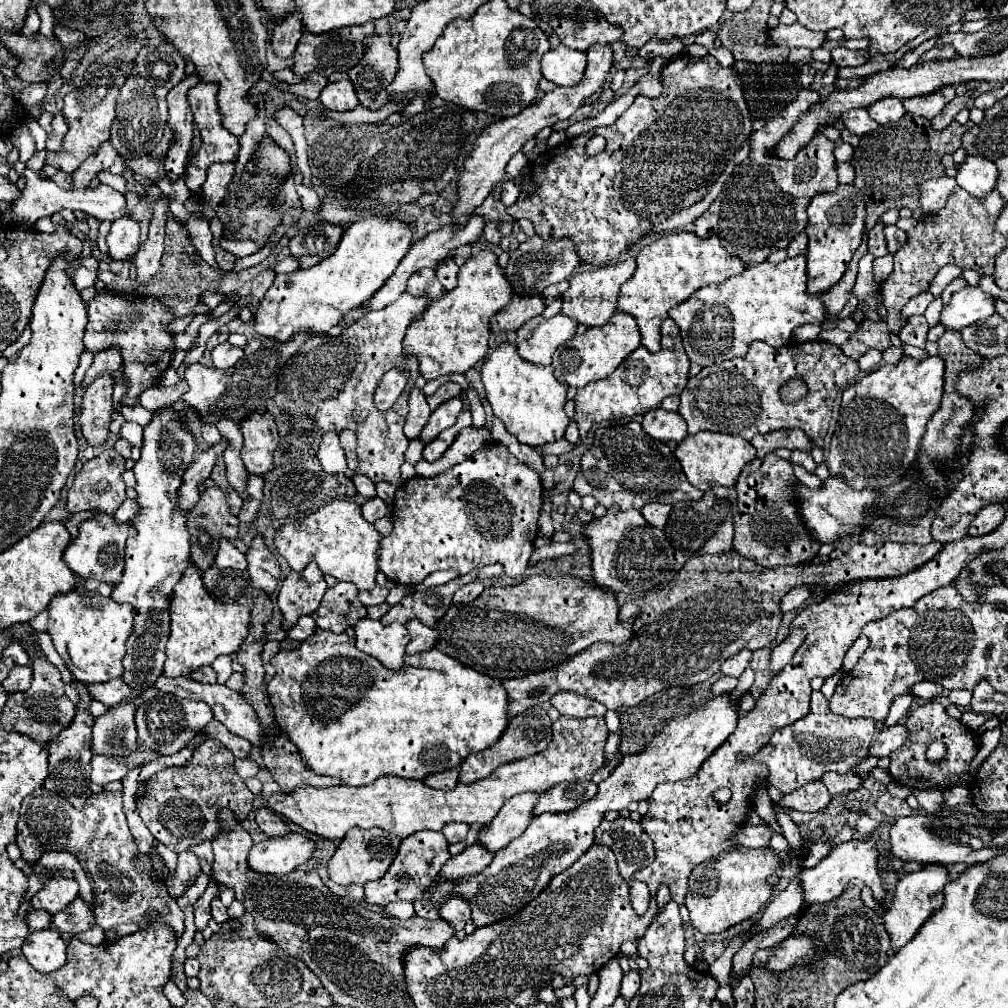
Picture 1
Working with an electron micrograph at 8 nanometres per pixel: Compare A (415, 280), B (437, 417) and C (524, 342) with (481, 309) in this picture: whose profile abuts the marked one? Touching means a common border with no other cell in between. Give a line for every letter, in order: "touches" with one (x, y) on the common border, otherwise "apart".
A: touches (437, 298)
B: apart
C: apart

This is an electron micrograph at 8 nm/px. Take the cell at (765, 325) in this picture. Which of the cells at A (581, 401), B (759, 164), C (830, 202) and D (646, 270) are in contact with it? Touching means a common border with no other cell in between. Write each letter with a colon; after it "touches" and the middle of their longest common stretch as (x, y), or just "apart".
A: touches (681, 338)
B: touches (756, 264)
C: touches (807, 278)
D: touches (704, 286)

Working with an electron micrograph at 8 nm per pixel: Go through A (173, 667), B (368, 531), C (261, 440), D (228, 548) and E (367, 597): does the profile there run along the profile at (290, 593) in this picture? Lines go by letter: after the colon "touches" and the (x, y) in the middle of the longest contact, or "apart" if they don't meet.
A: apart
B: touches (306, 566)
C: apart
D: apart
E: apart

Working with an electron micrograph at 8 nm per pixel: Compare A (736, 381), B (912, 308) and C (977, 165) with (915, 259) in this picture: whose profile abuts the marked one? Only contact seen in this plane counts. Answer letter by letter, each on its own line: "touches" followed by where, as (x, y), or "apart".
A: touches (846, 355)
B: touches (908, 302)
C: touches (972, 195)

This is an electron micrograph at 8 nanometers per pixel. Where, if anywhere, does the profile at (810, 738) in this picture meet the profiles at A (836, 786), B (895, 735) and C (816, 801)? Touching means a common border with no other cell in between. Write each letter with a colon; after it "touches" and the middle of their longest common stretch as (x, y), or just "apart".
A: touches (834, 771)
B: touches (871, 743)
C: touches (801, 786)

